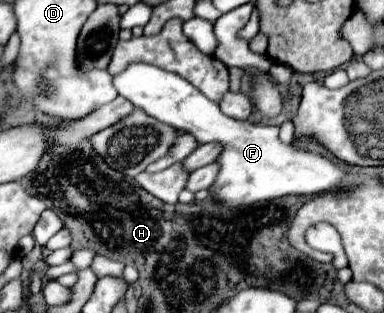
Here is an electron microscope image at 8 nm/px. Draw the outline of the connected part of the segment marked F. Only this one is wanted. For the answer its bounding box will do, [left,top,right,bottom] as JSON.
[114,63,344,209]

